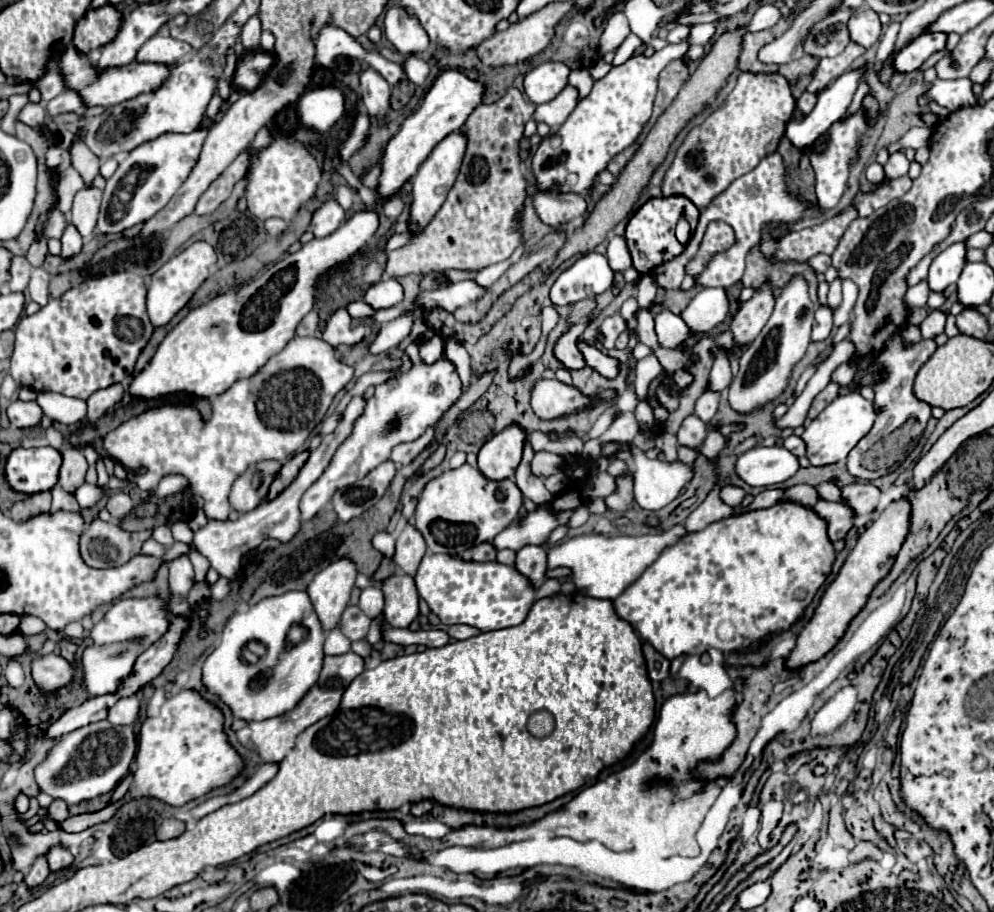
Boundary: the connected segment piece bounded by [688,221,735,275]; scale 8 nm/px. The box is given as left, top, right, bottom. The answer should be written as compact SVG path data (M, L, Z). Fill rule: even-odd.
M719 221L712 222L700 245L698 261L690 261L688 275L694 275L694 273L698 273L698 269L702 269L702 257L710 257L710 253L718 253L730 248L734 239L733 229L728 224Z

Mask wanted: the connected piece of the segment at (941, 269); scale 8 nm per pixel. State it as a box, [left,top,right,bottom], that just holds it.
[928,243,966,291]

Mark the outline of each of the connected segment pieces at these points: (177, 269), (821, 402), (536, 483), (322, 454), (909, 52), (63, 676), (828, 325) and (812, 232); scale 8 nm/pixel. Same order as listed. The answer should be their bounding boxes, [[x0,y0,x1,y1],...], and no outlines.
[[148,241,216,327],[808,381,840,419],[514,441,554,503],[194,395,366,579],[892,33,946,73],[30,653,72,691],[812,305,832,341],[762,203,858,261]]

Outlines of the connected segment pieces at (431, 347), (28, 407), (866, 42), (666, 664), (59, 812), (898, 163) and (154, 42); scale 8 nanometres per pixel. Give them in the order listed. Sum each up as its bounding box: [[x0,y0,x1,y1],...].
[[420,335,442,365],[6,401,42,429],[848,5,882,49],[642,643,670,683],[48,801,68,821],[884,153,910,179],[136,35,192,63]]

